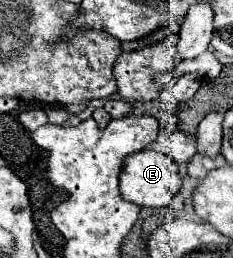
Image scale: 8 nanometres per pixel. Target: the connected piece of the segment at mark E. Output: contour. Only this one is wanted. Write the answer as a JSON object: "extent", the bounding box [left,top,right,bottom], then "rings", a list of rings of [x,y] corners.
{"extent":[119,149,181,209],"rings":[[[143,149],[143,151],[131,153],[125,157],[123,169],[119,175],[119,187],[121,187],[123,199],[133,201],[141,207],[163,209],[163,207],[169,207],[171,199],[179,193],[181,177],[179,177],[177,165],[173,163],[173,159],[169,159],[169,155],[159,153],[159,151],[151,151],[151,149]]]}

